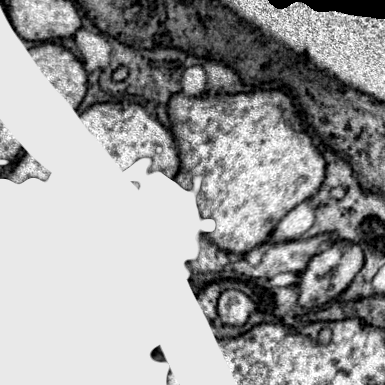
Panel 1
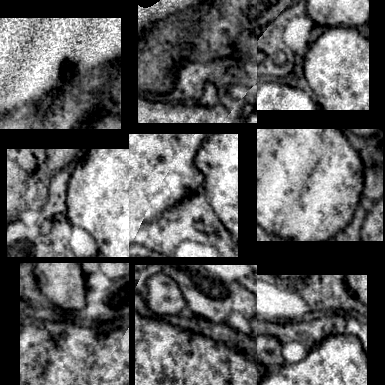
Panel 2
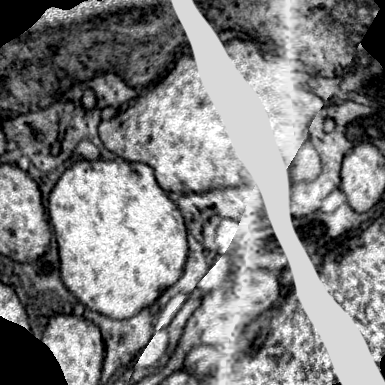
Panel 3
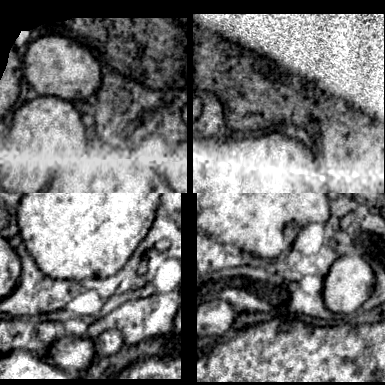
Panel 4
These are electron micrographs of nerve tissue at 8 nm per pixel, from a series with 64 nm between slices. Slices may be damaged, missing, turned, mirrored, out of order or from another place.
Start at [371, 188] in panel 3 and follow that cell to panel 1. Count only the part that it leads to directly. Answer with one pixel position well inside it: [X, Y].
[329, 273]

